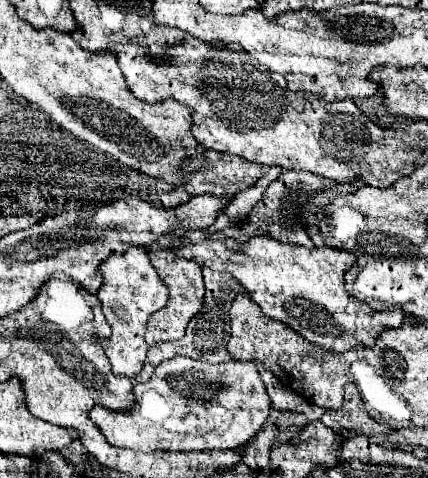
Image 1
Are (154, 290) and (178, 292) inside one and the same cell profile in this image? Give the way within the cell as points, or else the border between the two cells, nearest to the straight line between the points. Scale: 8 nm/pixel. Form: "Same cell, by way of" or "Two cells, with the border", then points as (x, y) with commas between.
Two cells, with the border (148, 252), (151, 264), (169, 289), (167, 305), (149, 318), (145, 332), (145, 340), (148, 347)

